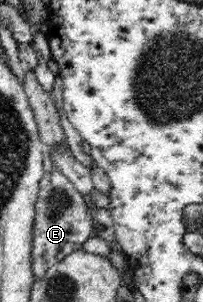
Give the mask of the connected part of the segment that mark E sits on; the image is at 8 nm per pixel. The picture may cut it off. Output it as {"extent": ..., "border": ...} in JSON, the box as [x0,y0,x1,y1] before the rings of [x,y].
{"extent":[32,169,94,279],"border":[[[53,169],[51,173],[46,173],[38,190],[32,249],[32,269],[36,279],[43,278],[53,265],[80,250],[83,243],[93,237],[94,223],[83,194],[59,170]]]}

